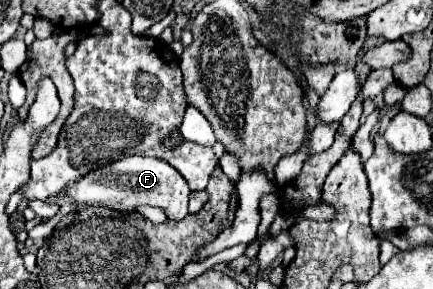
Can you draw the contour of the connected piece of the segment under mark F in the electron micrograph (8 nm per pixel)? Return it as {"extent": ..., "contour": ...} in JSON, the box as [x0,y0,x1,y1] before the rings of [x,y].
{"extent":[68,157,190,221],"contour":[[[126,157],[116,163],[110,163],[102,169],[88,173],[88,177],[76,181],[68,187],[68,195],[78,205],[88,203],[106,203],[118,209],[132,211],[138,205],[150,205],[164,209],[168,219],[182,221],[188,215],[188,195],[190,187],[186,185],[184,177],[166,161],[156,157]]]}

